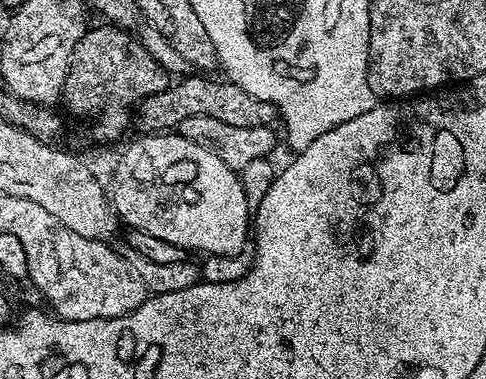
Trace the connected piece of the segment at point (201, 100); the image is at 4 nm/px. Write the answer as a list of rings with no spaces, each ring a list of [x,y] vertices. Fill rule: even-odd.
[[[193,75],[182,82],[169,84],[158,95],[150,95],[138,106],[140,125],[144,128],[141,130],[172,131],[192,115],[208,115],[210,119],[230,123],[230,127],[271,126],[272,120],[277,120],[278,110],[275,105],[254,99],[254,95],[246,95],[246,91],[242,91],[242,87],[238,87],[233,81],[219,80],[215,81],[212,75]]]

